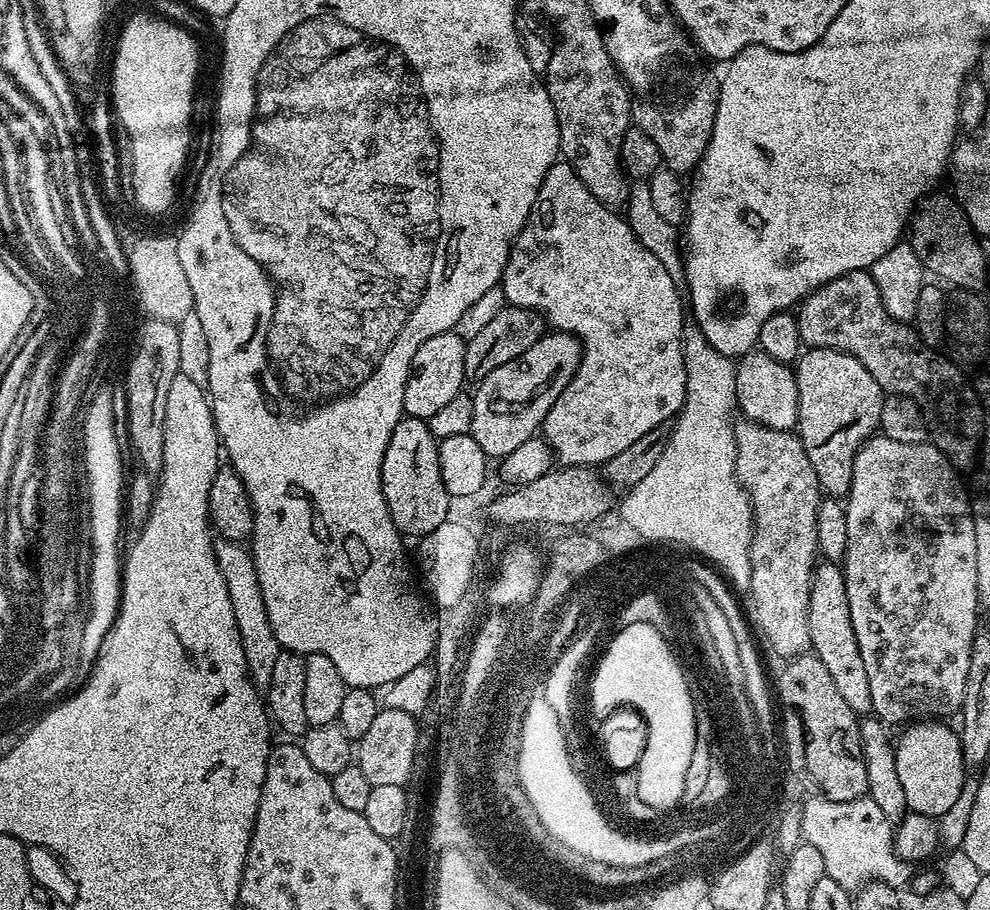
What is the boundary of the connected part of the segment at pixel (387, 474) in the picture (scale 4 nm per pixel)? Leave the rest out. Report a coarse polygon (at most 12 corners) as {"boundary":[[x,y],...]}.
{"boundary":[[404,416],[382,458],[382,494],[405,537],[449,519],[427,420]]}

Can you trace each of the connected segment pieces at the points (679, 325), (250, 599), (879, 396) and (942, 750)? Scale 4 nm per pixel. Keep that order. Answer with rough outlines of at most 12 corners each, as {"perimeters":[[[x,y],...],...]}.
{"perimeters":[[[558,162],[504,299],[580,341],[542,439],[603,466],[684,405],[686,304]],[[217,539],[248,675],[270,686],[282,649],[243,543]],[[801,351],[795,431],[847,497],[886,394],[858,358]],[[916,722],[895,741],[909,809],[935,818],[966,783],[960,737]]]}

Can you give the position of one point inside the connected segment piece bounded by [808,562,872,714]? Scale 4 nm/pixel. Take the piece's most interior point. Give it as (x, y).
(832, 633)

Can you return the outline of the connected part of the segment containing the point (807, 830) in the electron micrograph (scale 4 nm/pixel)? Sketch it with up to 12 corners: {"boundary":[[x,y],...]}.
{"boundary":[[808,796],[803,843],[850,893],[914,879],[872,799]]}

